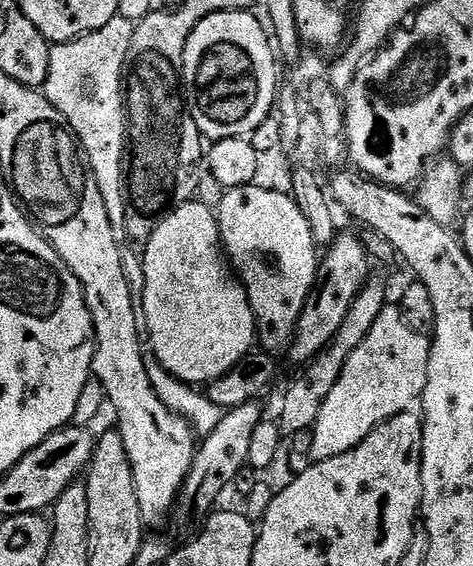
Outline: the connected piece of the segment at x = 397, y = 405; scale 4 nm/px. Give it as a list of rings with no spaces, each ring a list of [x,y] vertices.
[[[386,304],[383,312],[379,312],[379,320],[371,324],[371,332],[351,352],[347,364],[343,364],[343,372],[339,380],[335,380],[335,388],[323,400],[323,408],[319,408],[319,416],[313,425],[313,443],[309,449],[308,457],[313,462],[322,462],[345,454],[355,448],[379,424],[391,420],[395,416],[412,411],[418,405],[422,391],[425,390],[426,366],[429,363],[430,343],[425,334],[417,334],[407,324],[401,315],[401,307],[397,304]]]

